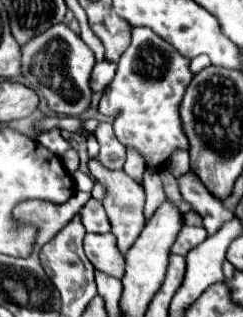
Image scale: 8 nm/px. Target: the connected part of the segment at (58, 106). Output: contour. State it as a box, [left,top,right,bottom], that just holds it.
[20,23,96,115]

